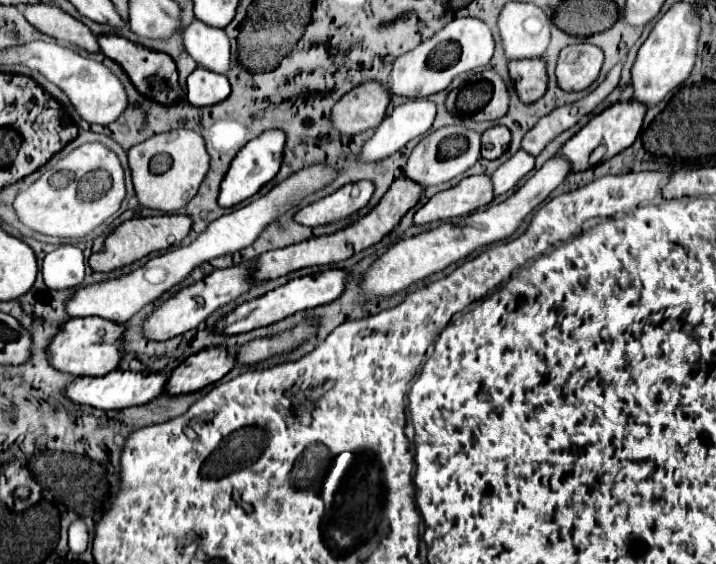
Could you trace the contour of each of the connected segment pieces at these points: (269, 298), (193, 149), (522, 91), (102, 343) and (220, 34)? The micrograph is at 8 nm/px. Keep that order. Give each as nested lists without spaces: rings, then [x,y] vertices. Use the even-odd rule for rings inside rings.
[[[326,270],[326,272],[320,272],[320,274],[312,274],[312,276],[304,276],[304,278],[294,278],[290,280],[288,284],[256,298],[256,300],[250,300],[250,302],[244,302],[240,304],[238,308],[234,308],[232,312],[228,312],[224,318],[220,318],[214,326],[216,332],[220,334],[244,334],[244,332],[250,332],[254,328],[262,328],[262,326],[270,326],[278,320],[284,320],[286,316],[292,316],[300,310],[308,310],[308,308],[316,308],[320,304],[328,304],[336,298],[340,298],[342,290],[344,290],[344,284],[346,284],[346,272],[344,270]]]
[[[170,130],[158,136],[152,136],[150,140],[136,144],[134,148],[128,150],[128,162],[130,162],[130,170],[132,170],[132,180],[134,180],[134,190],[136,190],[136,198],[140,200],[142,206],[146,208],[154,208],[154,210],[162,210],[162,212],[176,212],[182,206],[186,206],[190,202],[190,198],[196,196],[202,180],[206,178],[208,170],[210,170],[210,156],[206,152],[206,142],[204,138],[194,132],[194,130]],[[160,152],[168,152],[172,156],[172,168],[160,176],[152,174],[148,168],[148,162],[154,154]]]
[[[542,58],[510,62],[508,74],[510,74],[510,80],[514,82],[516,94],[522,100],[522,104],[534,104],[546,92],[548,76],[546,76],[546,66]]]
[[[68,318],[48,344],[48,362],[52,368],[72,376],[104,376],[118,368],[122,326],[102,318]]]
[[[198,18],[190,26],[180,30],[184,50],[198,62],[198,66],[208,68],[218,74],[226,74],[230,68],[230,40],[220,28],[212,28]]]

